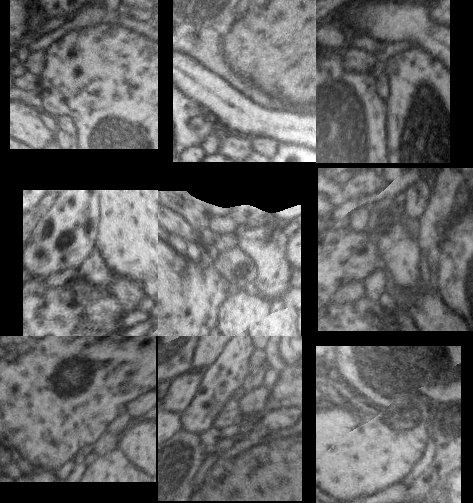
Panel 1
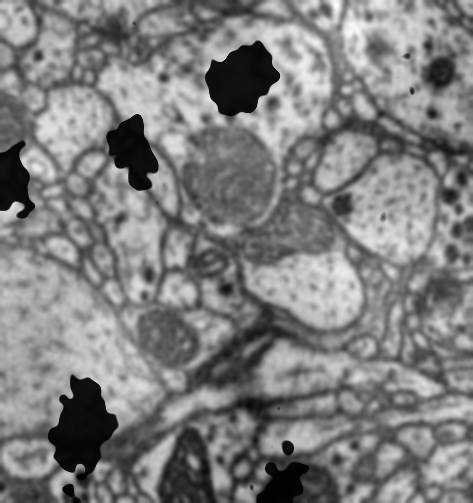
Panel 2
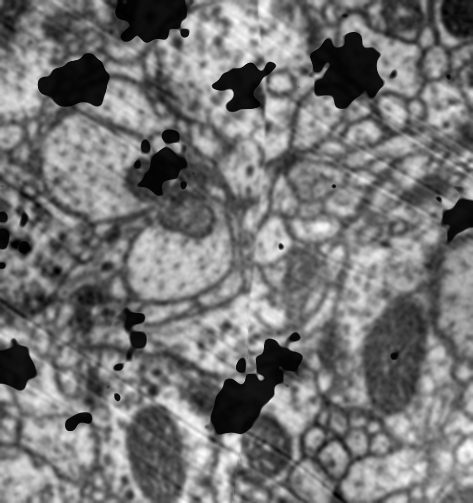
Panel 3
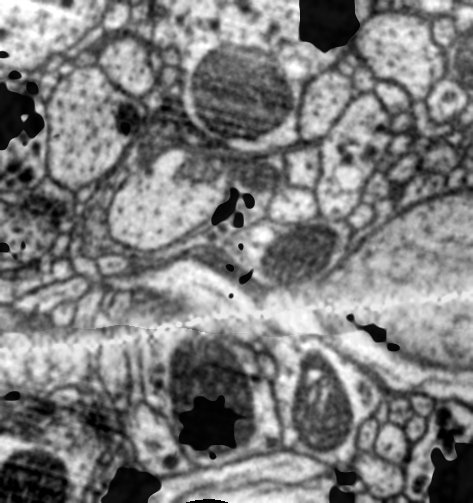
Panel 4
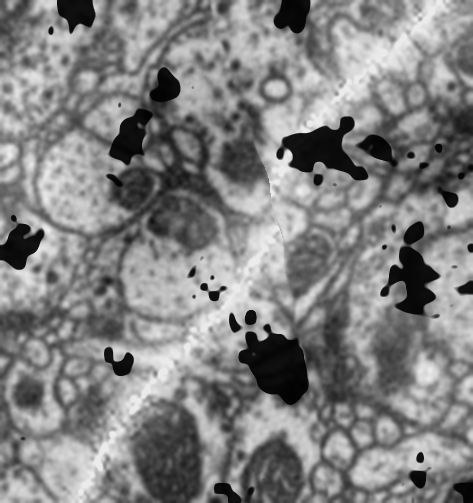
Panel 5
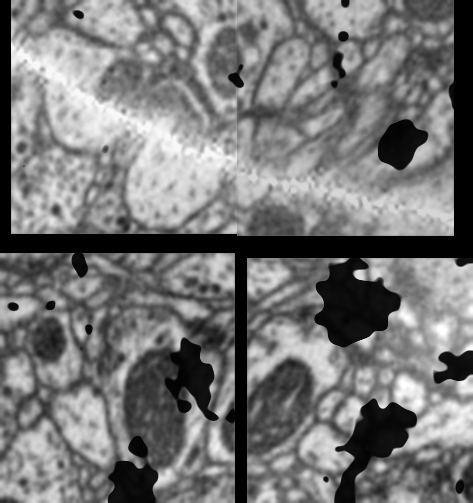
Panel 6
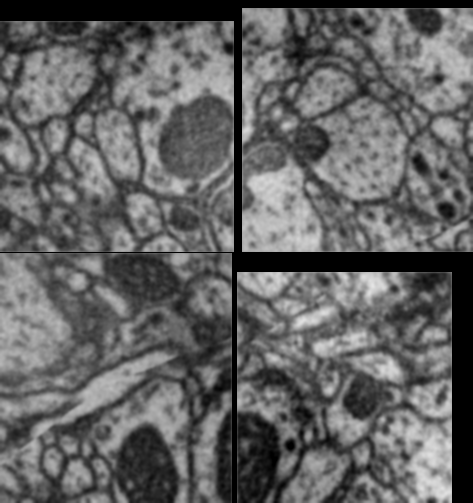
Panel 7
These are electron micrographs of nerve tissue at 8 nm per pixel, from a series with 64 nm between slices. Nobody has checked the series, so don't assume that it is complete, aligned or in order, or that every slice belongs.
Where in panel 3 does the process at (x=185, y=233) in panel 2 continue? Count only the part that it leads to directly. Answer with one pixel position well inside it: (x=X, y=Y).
(x=282, y=198)

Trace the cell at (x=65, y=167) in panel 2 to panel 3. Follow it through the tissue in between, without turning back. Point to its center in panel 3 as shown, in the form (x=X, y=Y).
(x=384, y=65)

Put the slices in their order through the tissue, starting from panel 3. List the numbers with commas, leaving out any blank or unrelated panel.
3, 5, 6, 7, 1, 4, 2

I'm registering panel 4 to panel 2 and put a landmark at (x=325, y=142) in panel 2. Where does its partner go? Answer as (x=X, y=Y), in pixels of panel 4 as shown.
(x=150, y=48)

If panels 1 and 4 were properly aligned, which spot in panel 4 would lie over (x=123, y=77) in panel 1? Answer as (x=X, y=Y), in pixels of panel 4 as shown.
(x=241, y=2)

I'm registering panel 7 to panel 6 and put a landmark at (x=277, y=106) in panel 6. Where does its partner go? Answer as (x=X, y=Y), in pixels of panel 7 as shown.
(x=114, y=178)

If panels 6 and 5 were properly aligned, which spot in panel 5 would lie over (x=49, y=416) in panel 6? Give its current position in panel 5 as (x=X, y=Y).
(x=29, y=462)

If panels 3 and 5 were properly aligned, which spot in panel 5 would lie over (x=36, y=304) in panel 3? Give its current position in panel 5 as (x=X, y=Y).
(x=39, y=317)

